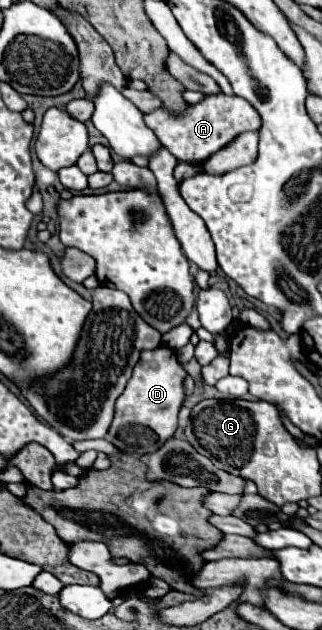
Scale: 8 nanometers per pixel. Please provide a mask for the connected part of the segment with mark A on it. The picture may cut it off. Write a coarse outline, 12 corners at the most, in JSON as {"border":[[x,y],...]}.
{"border":[[206,95],[180,115],[144,121],[184,163],[200,165],[244,131],[258,111],[236,95]]}

